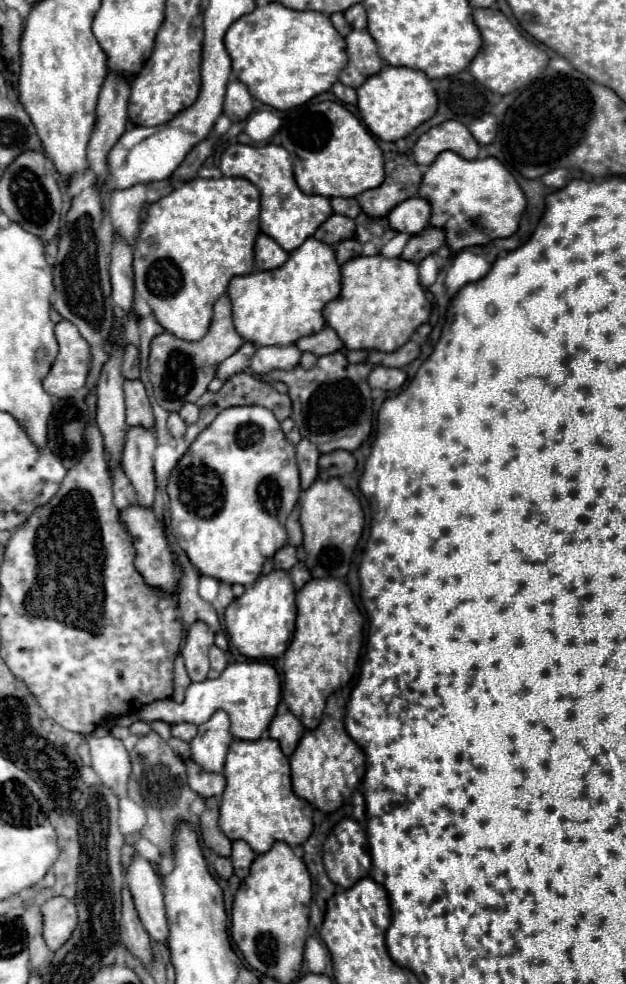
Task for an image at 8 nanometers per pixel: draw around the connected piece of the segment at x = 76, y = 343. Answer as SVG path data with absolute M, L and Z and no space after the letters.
M62 319L54 327L58 341L58 355L44 379L44 389L56 397L72 397L86 385L90 347L86 339L76 331L74 323Z

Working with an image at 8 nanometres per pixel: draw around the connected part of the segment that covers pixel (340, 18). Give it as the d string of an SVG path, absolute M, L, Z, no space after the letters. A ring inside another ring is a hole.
M332 13L330 19L332 19L332 25L336 27L336 31L340 31L340 35L346 37L348 31L352 31L352 27L348 25L348 21L344 19L344 13Z

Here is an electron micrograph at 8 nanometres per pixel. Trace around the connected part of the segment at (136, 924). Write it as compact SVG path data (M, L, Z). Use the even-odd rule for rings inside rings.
M124 885L122 887L122 919L120 919L120 937L122 941L126 943L126 947L140 957L140 961L144 965L150 963L150 939L148 939L148 933L144 931L140 919L138 919L138 913L134 909L134 903L132 903L132 895L128 891L128 887Z

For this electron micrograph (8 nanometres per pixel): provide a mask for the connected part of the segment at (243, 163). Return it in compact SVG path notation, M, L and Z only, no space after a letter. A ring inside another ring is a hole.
M230 145L220 159L220 171L226 177L244 177L252 181L262 197L260 197L260 229L270 235L282 249L292 251L292 247L300 247L308 235L314 235L316 227L332 215L330 201L322 195L306 195L294 181L292 159L290 153L282 145Z

